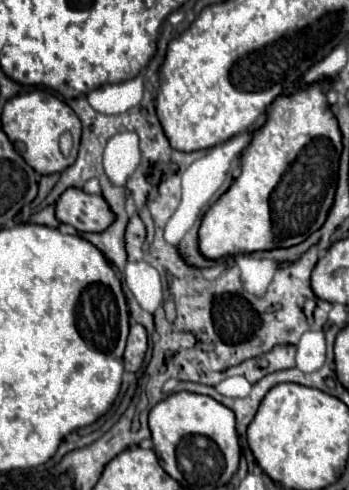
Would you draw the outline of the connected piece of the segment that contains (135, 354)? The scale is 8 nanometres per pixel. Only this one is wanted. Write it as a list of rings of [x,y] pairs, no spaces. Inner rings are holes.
[[[133,322],[127,338],[127,348],[125,348],[125,370],[137,372],[143,364],[145,352],[147,352],[147,332],[141,324]]]

